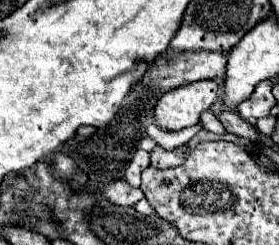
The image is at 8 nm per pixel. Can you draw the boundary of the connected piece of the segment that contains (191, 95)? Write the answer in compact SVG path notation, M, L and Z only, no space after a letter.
M212 79L194 81L190 85L172 89L170 93L166 91L154 107L154 117L166 131L192 127L198 123L200 113L218 99L218 93L220 87Z

